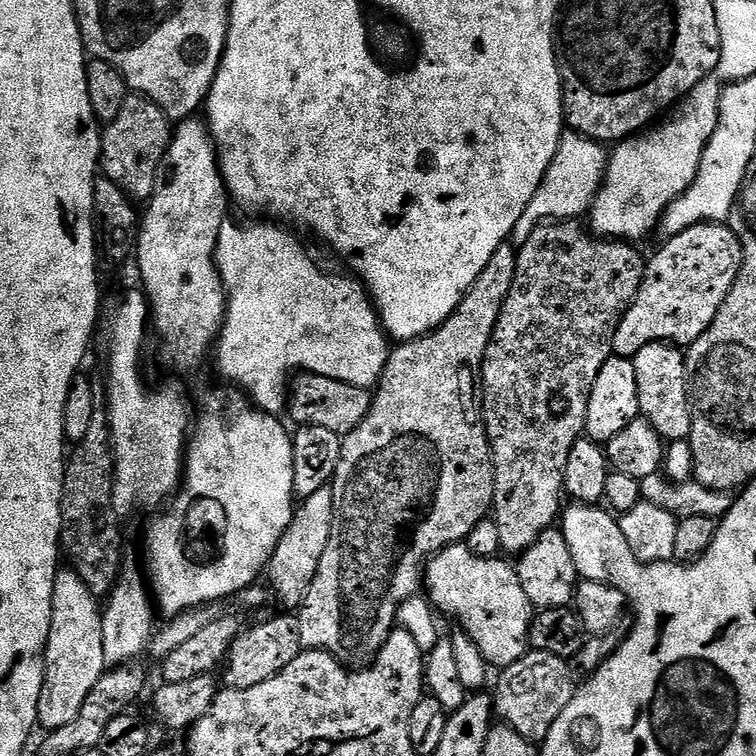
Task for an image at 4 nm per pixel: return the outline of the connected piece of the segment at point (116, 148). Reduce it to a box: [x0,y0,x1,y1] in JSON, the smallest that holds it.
[99,94,173,201]

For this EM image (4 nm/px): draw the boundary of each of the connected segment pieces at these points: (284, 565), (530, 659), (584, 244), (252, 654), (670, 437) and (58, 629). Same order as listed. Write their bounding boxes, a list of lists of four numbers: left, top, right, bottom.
[[266,487,334,610],[494,650,574,742],[478,220,646,553],[222,614,302,690],[631,344,692,442],[37,571,105,732]]

